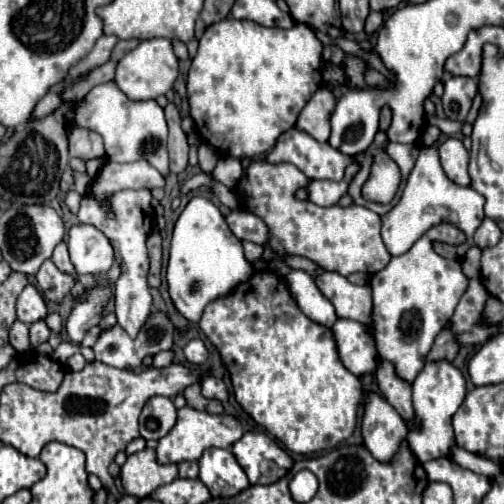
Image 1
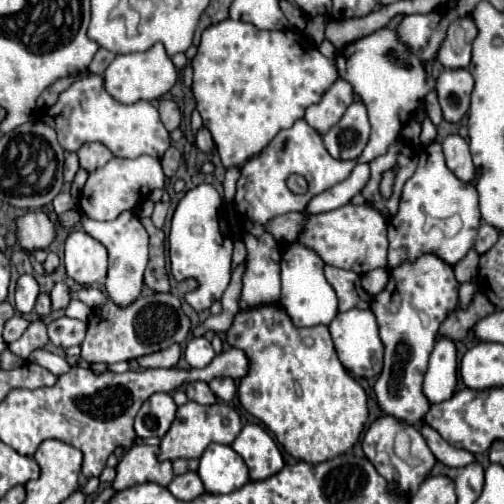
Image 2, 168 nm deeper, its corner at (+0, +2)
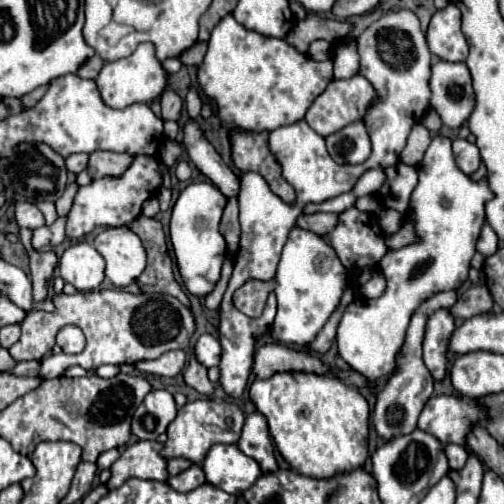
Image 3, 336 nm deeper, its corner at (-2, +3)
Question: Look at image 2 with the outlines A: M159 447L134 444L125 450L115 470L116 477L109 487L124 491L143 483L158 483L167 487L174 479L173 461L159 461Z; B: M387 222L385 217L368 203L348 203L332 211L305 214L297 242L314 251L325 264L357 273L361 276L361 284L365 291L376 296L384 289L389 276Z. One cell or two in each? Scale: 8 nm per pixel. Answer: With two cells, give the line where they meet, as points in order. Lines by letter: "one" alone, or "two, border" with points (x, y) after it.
A: one
B: two, border (387, 268), (374, 268), (361, 276)

